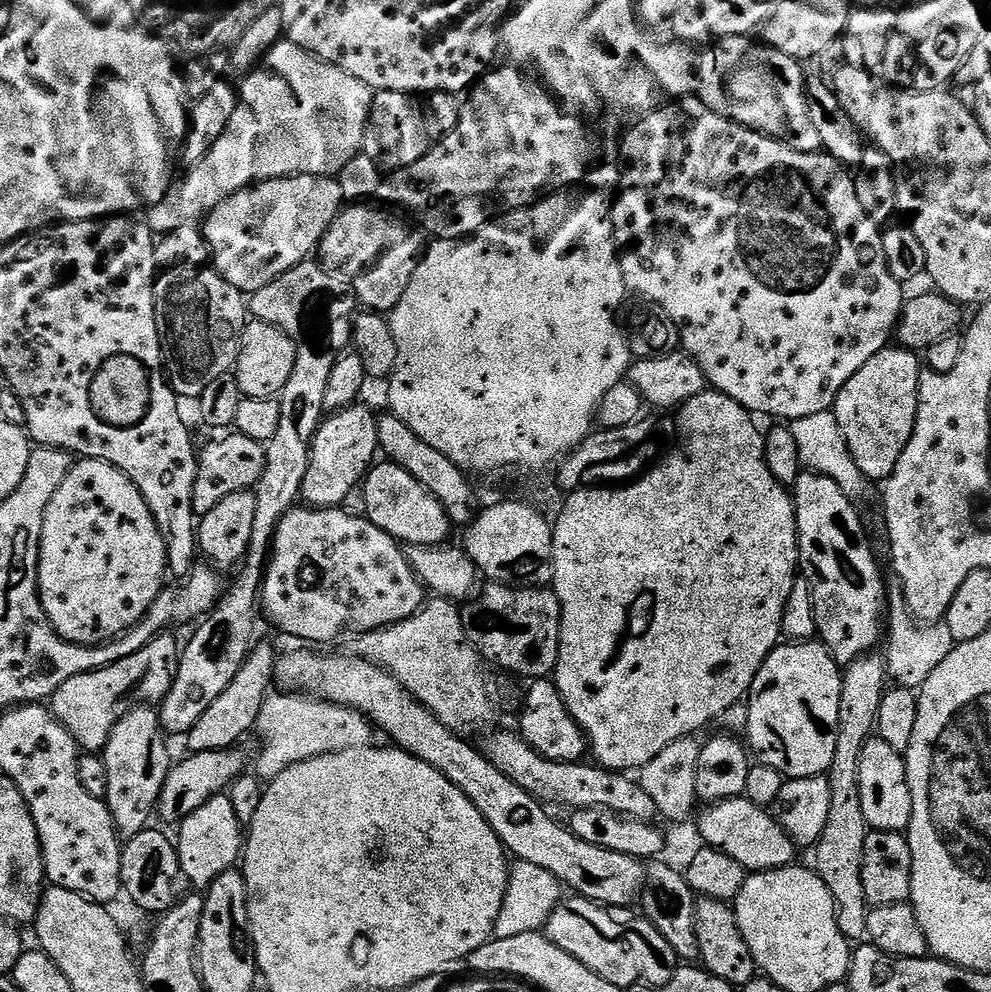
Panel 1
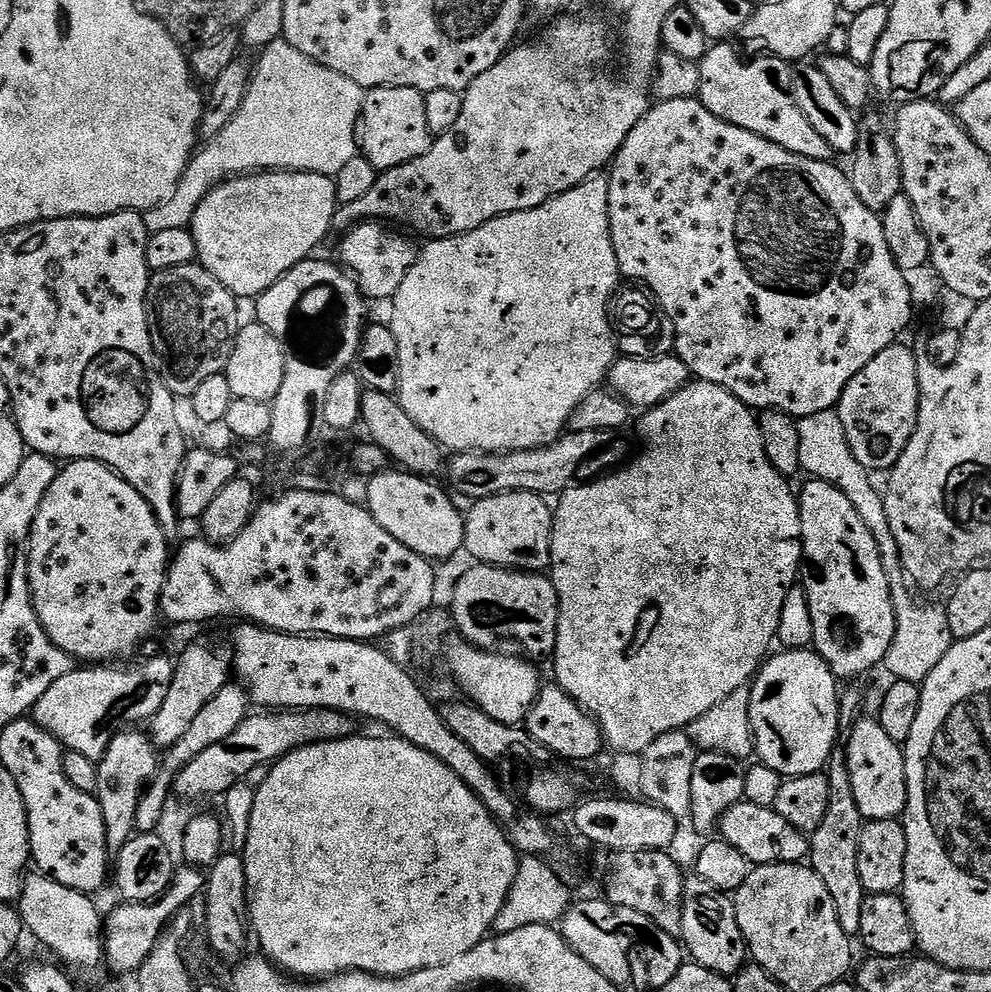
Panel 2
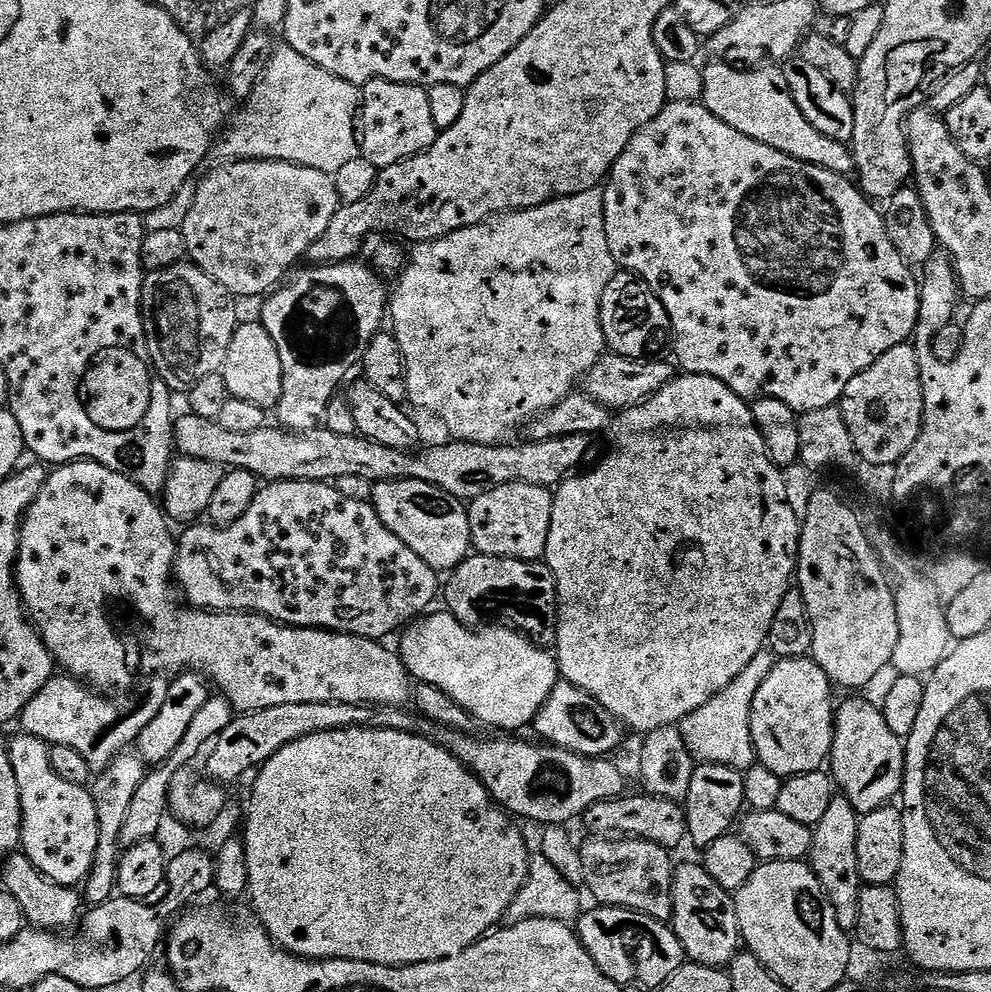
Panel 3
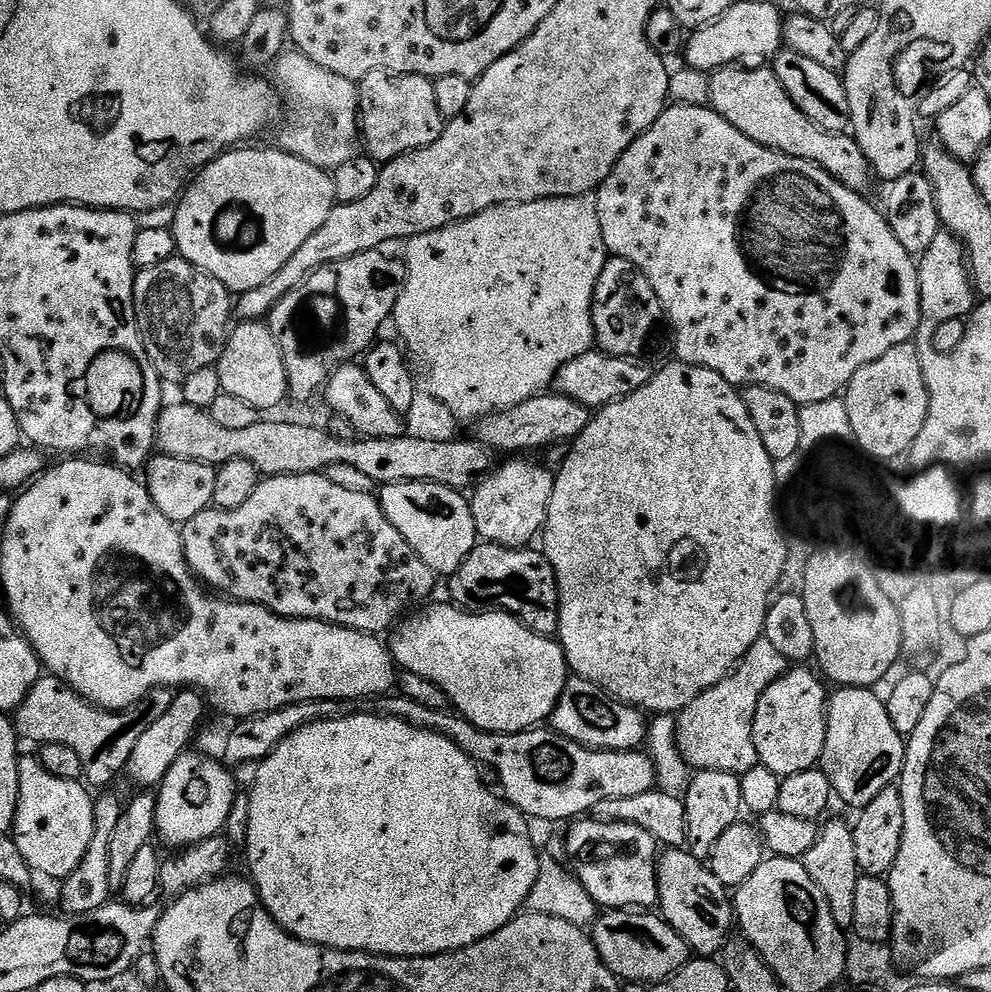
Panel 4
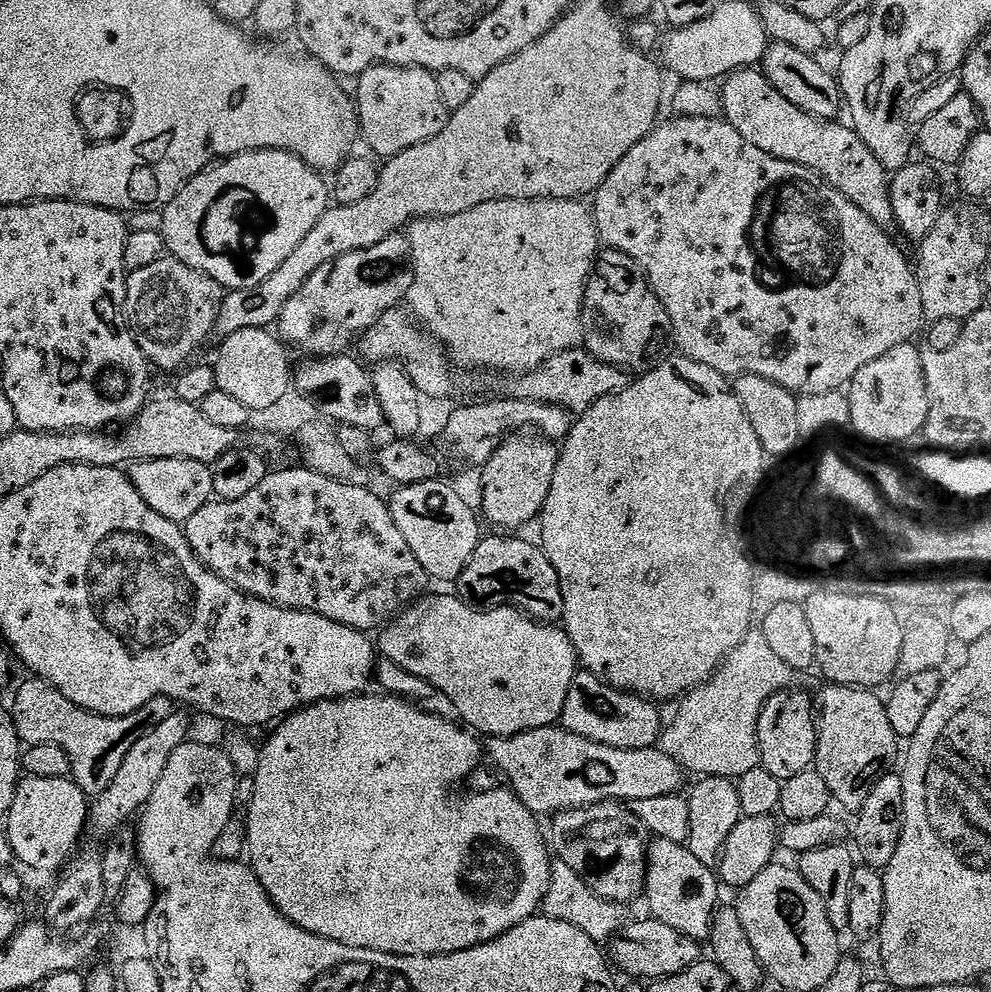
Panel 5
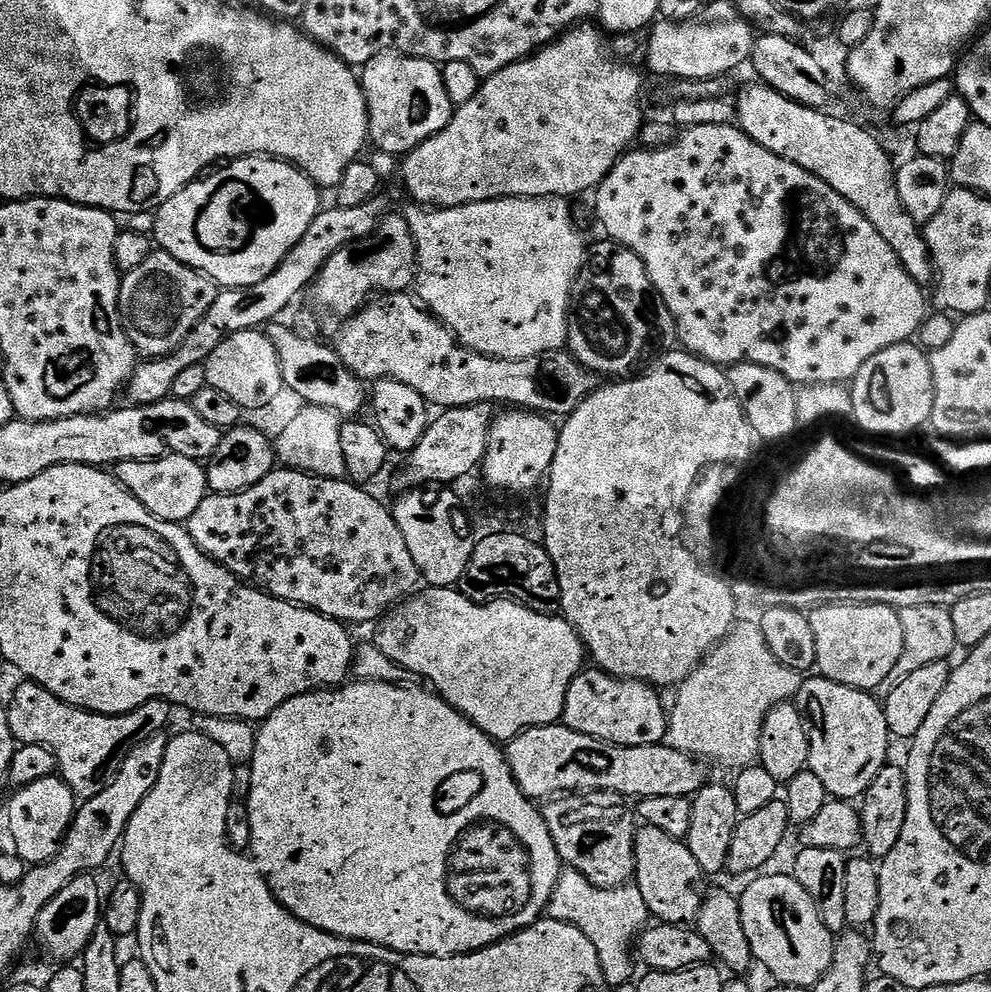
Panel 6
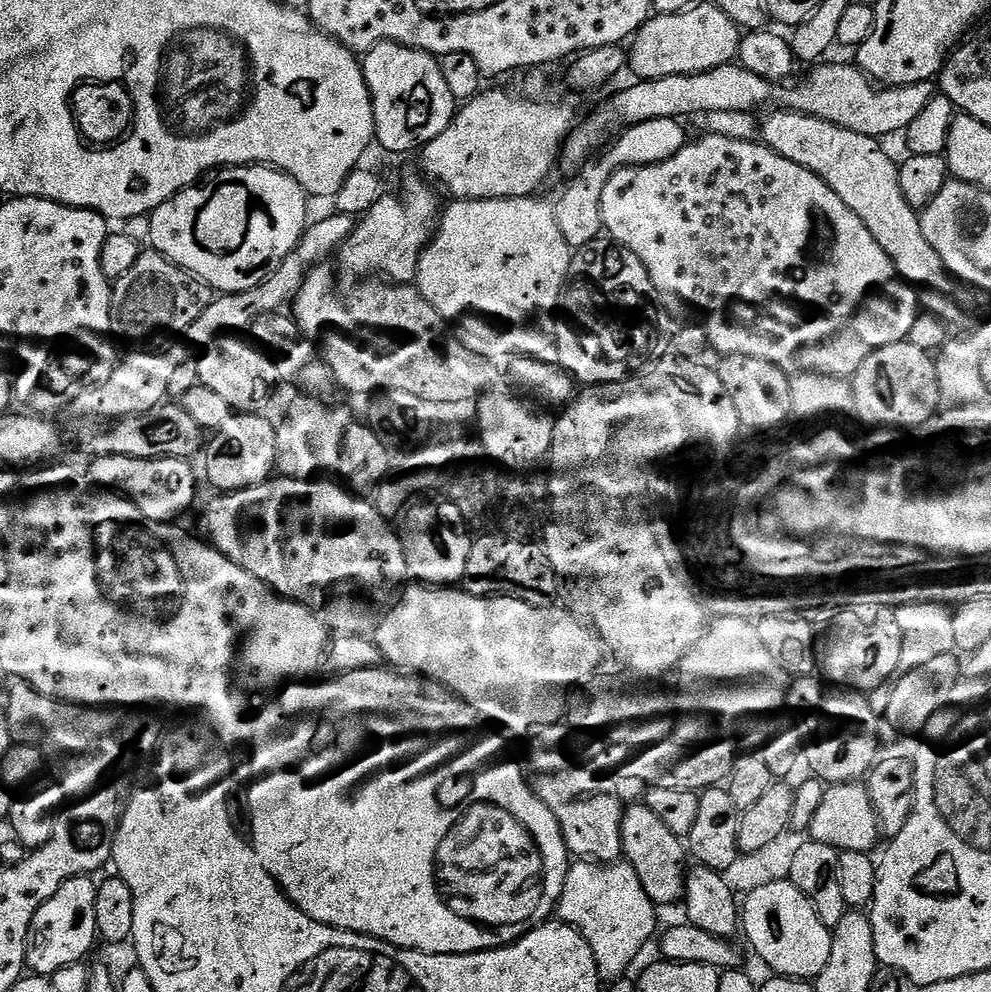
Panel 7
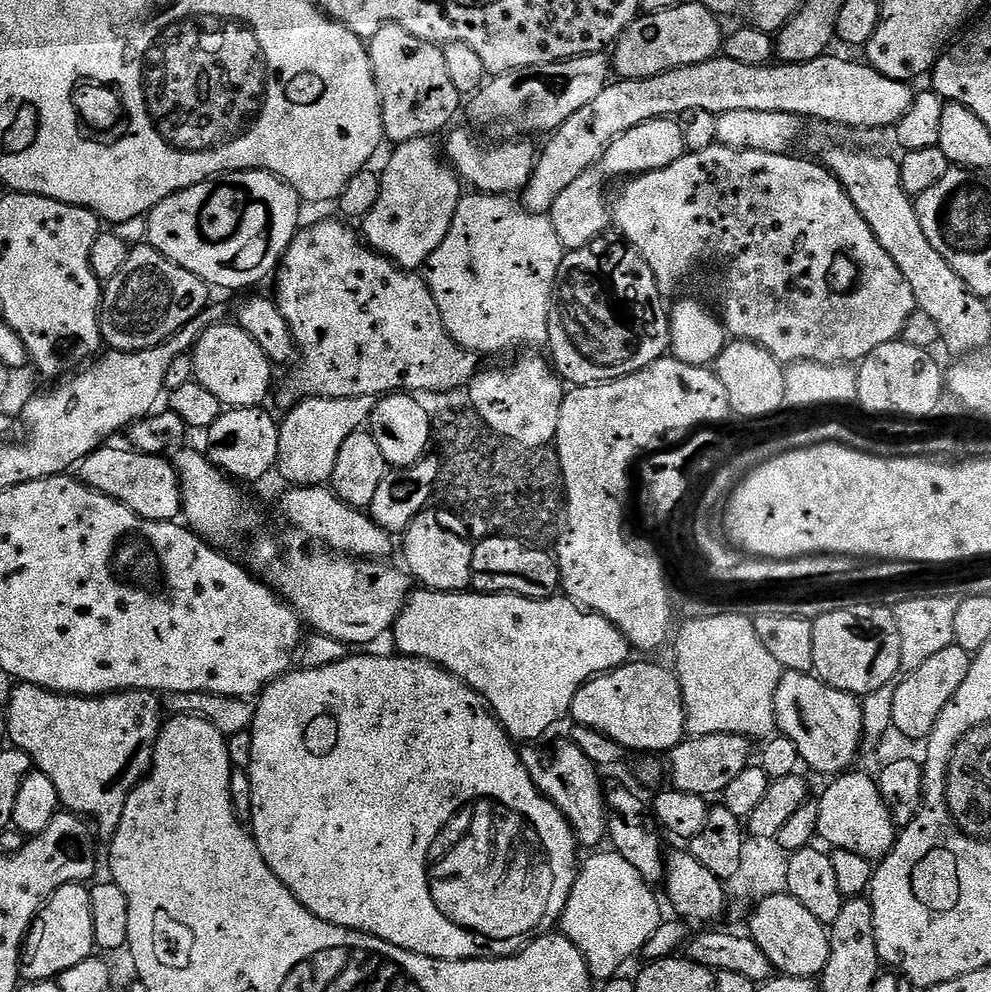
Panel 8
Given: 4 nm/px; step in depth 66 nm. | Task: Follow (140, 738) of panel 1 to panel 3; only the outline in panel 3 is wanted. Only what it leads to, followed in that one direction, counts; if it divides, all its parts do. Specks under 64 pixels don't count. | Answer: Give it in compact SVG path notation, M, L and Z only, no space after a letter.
M121 754L114 758L112 764L104 772L95 777L94 783L91 785L94 810L98 810L98 854L94 854L94 866L90 870L88 879L82 885L83 899L89 905L105 904L107 900L113 899L114 893L117 891L116 867L120 864L122 855L119 831L125 824L130 802L133 801L138 786L141 786L145 773L146 765L139 756Z

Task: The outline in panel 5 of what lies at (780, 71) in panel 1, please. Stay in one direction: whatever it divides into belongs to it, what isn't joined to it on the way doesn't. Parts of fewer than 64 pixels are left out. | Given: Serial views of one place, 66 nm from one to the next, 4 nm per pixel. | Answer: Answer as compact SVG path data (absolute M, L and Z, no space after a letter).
M741 70L732 73L723 81L724 88L720 92L720 101L724 103L723 119L728 121L750 146L758 146L758 150L766 150L774 158L782 158L786 162L794 162L806 166L820 175L838 194L842 194L870 222L880 228L892 230L897 227L894 218L894 206L890 206L890 173L888 169L874 158L870 146L858 138L856 129L847 123L819 120L816 116L808 116L794 102L786 102L774 86L760 70Z

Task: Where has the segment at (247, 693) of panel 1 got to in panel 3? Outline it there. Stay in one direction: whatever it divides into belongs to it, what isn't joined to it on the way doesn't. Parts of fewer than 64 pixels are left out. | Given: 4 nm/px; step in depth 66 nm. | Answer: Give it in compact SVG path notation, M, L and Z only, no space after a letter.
M222 694L209 695L206 706L202 706L202 710L198 710L198 714L190 722L190 727L186 729L185 737L179 742L170 758L160 765L155 765L148 773L145 773L141 786L138 786L138 791L134 794L133 801L130 802L125 824L119 831L121 849L136 846L140 842L155 839L159 835L157 832L170 810L168 806L169 790L172 788L174 778L178 773L185 771L191 765L189 763L199 756L202 748L204 746L206 748L212 741L215 741L220 732L226 730L226 726L230 726L233 719L232 703Z

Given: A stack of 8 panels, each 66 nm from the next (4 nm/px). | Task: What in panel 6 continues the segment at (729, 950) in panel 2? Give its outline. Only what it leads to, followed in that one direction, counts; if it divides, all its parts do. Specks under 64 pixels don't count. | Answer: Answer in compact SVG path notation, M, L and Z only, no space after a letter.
M644 824L636 830L634 858L634 883L638 890L642 890L642 899L649 913L661 924L691 925L700 913L706 895L706 874L698 866L694 854L690 854L687 843L678 838L670 838L670 834L658 830L658 826Z

